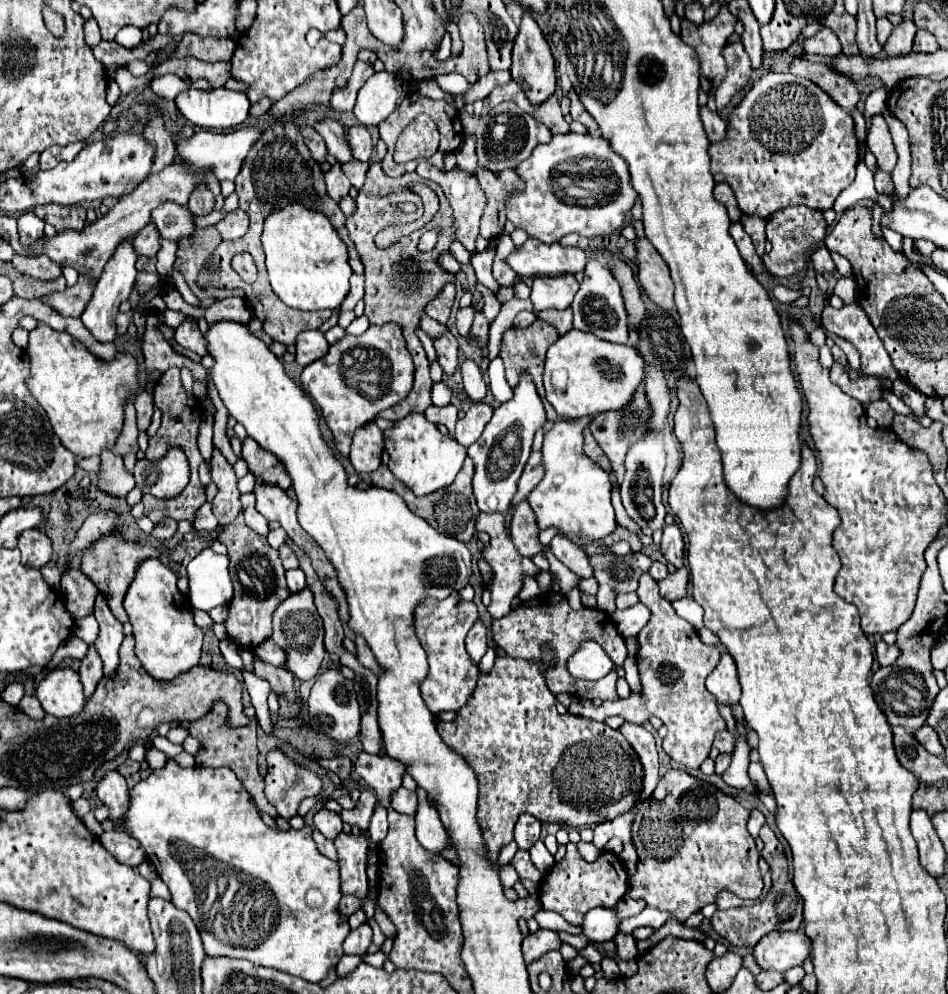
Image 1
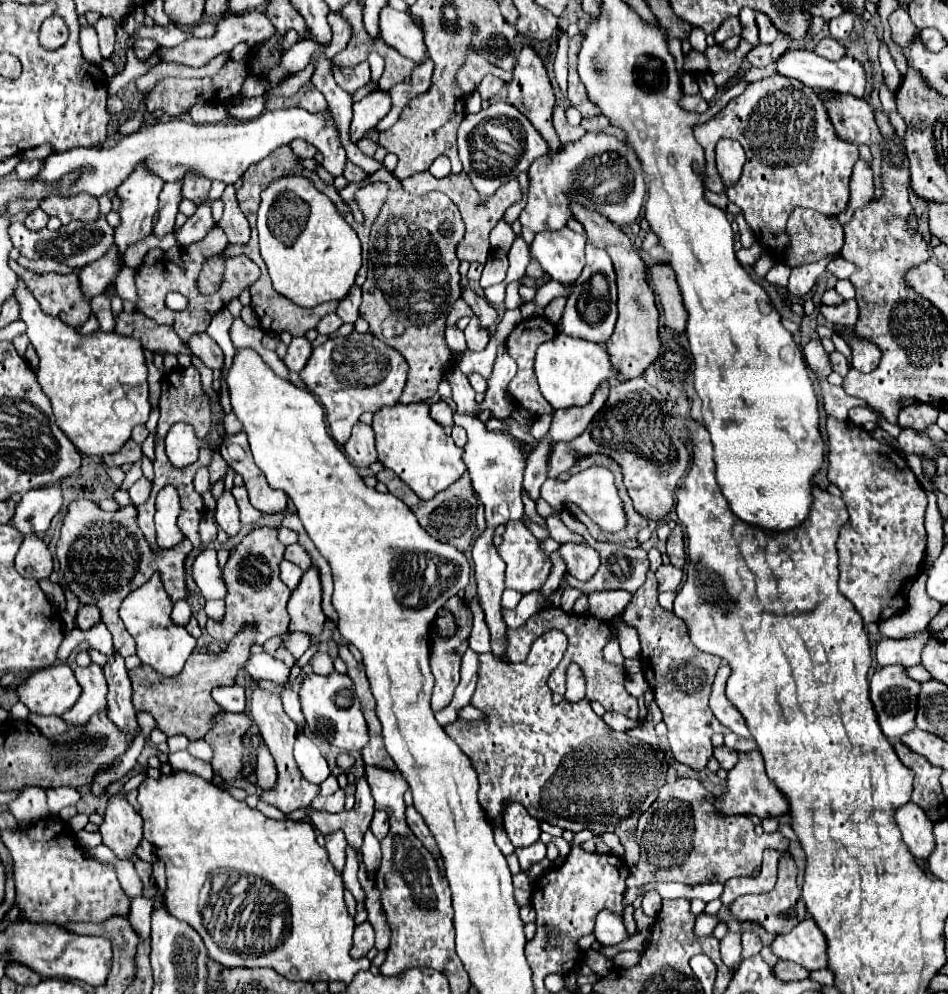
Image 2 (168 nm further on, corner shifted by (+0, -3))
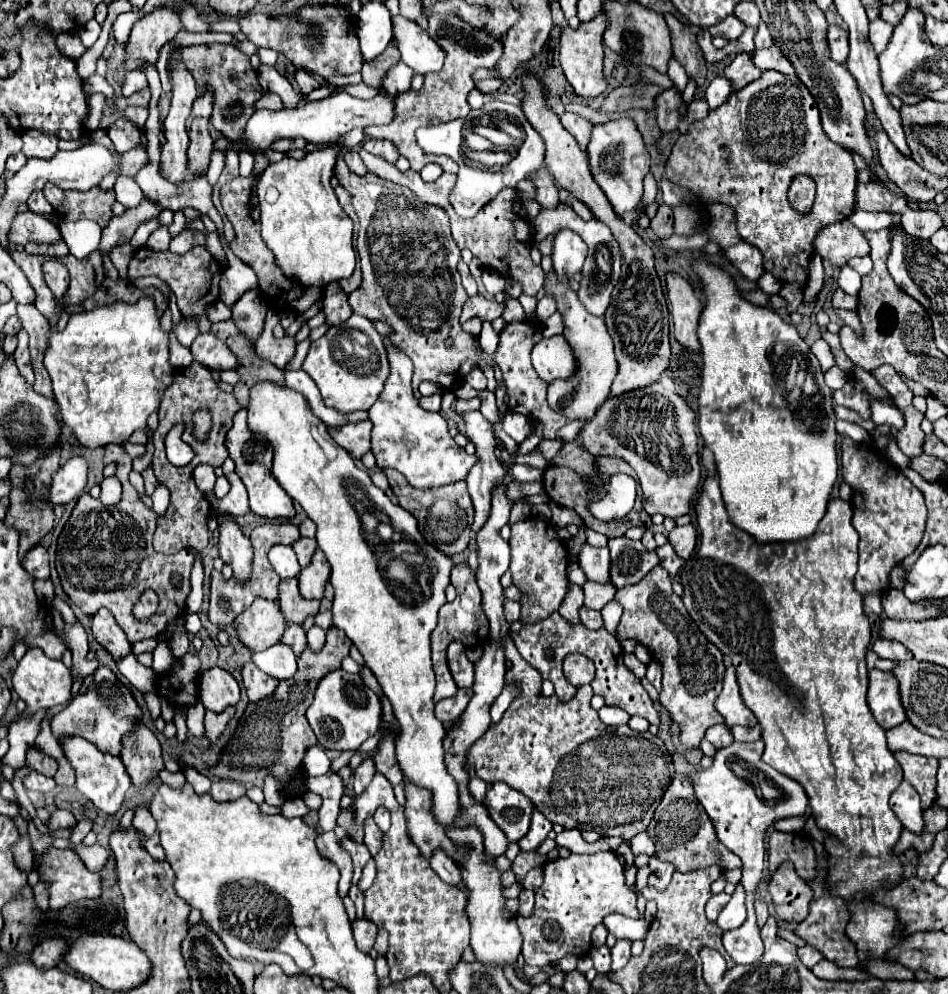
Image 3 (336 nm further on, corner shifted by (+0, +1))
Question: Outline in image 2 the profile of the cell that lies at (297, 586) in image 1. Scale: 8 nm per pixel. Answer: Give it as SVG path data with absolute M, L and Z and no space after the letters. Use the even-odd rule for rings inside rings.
M288 560L280 562L280 578L290 590L294 590L298 586L298 582L302 580L302 574L304 572L298 566L294 566L292 562L288 562Z

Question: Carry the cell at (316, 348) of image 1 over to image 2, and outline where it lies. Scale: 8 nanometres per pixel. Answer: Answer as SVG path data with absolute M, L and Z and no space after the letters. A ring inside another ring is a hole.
M304 336L302 338L292 338L292 342L288 346L288 354L284 358L284 364L290 370L300 372L306 366L310 354L312 354L312 344L310 344L308 338L304 338Z

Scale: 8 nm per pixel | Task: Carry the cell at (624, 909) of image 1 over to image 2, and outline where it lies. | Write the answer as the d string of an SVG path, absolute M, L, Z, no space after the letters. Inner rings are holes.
M648 892L644 898L642 898L642 910L646 916L656 916L660 912L660 906L662 906L662 898L656 894L656 892Z

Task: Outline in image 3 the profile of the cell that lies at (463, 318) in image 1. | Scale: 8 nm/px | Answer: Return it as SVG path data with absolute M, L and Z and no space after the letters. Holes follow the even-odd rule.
M476 294L472 296L466 304L464 304L464 310L462 310L462 322L466 322L468 318L472 316L480 316L482 320L496 320L502 316L502 310L504 310L504 304L502 302L492 302L492 300L486 300L484 296Z

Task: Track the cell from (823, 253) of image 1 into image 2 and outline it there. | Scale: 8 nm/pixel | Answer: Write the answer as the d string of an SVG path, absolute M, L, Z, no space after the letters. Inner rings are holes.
M836 258L836 260L832 260L828 266L826 266L826 270L828 272L832 272L836 278L850 278L850 274L856 270L856 266L854 264L850 264L850 262L846 262L846 260L842 260L842 258Z

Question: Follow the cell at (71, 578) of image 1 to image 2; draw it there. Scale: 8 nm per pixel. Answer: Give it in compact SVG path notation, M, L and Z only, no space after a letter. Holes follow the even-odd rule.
M80 606L78 612L76 612L76 618L74 618L76 626L86 630L90 626L94 626L96 622L100 622L100 610L96 606Z

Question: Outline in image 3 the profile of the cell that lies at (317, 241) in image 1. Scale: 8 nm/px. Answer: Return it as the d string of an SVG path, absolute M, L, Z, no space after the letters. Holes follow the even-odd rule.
M340 148L312 150L302 160L282 158L280 162L270 162L270 166L258 178L258 202L260 202L260 222L262 238L268 248L276 254L276 262L288 278L298 280L302 286L326 286L340 278L348 278L354 272L356 254L352 248L352 220L344 214L330 186L334 174L334 162Z

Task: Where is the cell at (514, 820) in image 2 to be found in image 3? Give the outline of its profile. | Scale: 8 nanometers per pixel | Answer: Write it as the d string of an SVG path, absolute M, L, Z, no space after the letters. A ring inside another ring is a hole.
M494 782L488 786L484 806L510 842L518 842L528 832L534 804L506 782Z

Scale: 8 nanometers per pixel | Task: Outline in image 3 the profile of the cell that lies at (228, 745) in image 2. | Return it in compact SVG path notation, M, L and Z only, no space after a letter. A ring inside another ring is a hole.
M226 708L222 712L210 712L206 710L206 736L210 738L210 742L216 742L218 736L224 732L228 720L234 716L234 708Z

